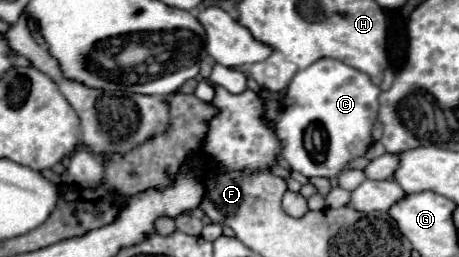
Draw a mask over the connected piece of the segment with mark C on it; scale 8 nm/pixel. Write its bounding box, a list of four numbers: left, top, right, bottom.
[276,59,380,177]

